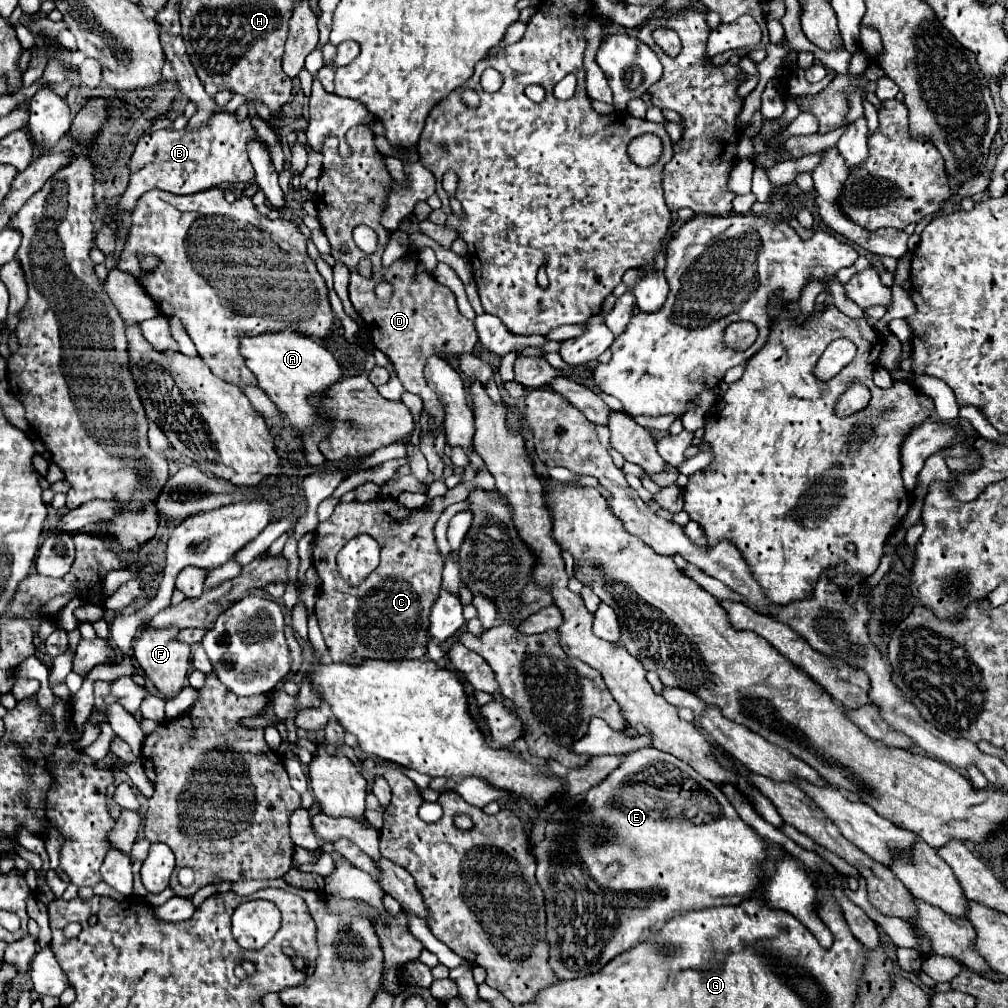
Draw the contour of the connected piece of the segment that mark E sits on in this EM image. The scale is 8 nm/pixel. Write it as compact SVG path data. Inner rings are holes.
M654 747L632 751L610 777L588 791L584 803L590 811L580 811L576 821L550 819L546 839L536 843L532 851L538 859L536 879L546 895L550 967L558 977L582 977L586 967L604 967L610 959L644 939L648 931L664 927L676 915L694 909L740 905L754 895L772 909L788 911L812 931L822 947L832 947L834 937L818 919L816 883L806 867L798 859L784 855L774 863L774 873L766 875L762 871L762 863L768 857L766 841L738 817L724 793L688 763Z

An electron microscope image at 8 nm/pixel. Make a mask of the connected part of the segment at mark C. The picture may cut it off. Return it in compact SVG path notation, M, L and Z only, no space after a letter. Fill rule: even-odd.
M484 467L482 473L478 473L472 481L462 481L452 491L446 493L446 497L436 497L432 505L426 509L406 509L398 505L390 497L374 499L368 503L352 501L352 503L338 503L332 517L318 525L316 529L316 543L314 543L314 567L322 579L322 591L320 599L316 603L316 617L320 631L324 635L324 641L328 645L330 657L334 663L362 663L364 659L422 659L426 655L426 641L428 641L428 617L432 603L436 601L436 595L440 595L442 585L442 567L444 561L438 555L436 539L434 539L434 523L438 521L440 513L458 501L466 501L470 491L482 487L494 489L494 479L490 471ZM366 533L374 537L382 545L382 557L376 571L368 575L368 581L364 587L352 587L348 581L344 581L336 567L336 555L348 543L348 539L354 539L356 535Z

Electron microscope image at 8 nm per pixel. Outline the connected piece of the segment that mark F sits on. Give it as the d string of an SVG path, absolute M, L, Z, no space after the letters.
M144 625L138 633L138 637L134 639L134 645L132 645L134 659L138 661L138 665L146 673L146 677L154 683L156 691L164 699L176 697L182 691L182 687L186 685L188 667L190 667L190 659L192 659L192 649L178 641L178 631L180 631L180 627L156 629L152 625Z

